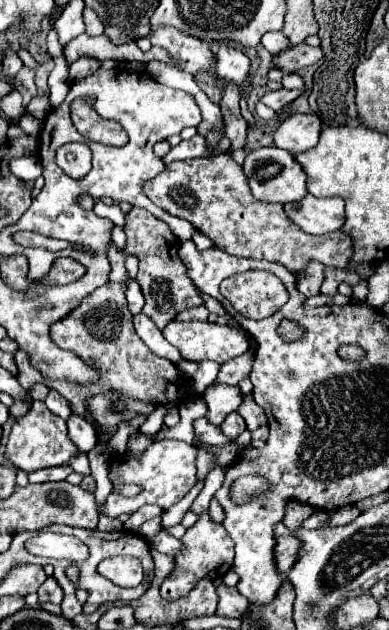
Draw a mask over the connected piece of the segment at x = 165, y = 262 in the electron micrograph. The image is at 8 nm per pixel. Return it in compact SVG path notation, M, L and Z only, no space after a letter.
M132 208L126 214L126 226L124 232L128 236L126 244L126 254L136 254L140 260L140 270L138 270L138 284L144 294L144 308L142 312L162 330L168 322L176 318L176 312L182 312L184 308L192 308L202 304L202 298L198 290L194 288L194 282L188 276L188 270L184 262L178 256L180 242L178 238L168 230L168 226L154 218L148 210L144 208Z

